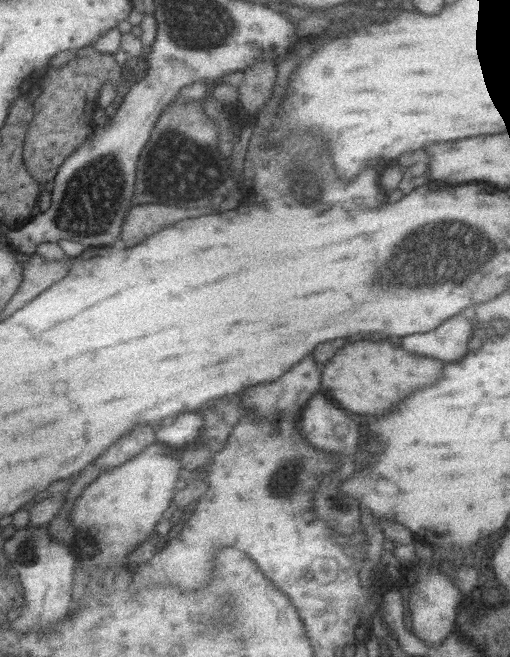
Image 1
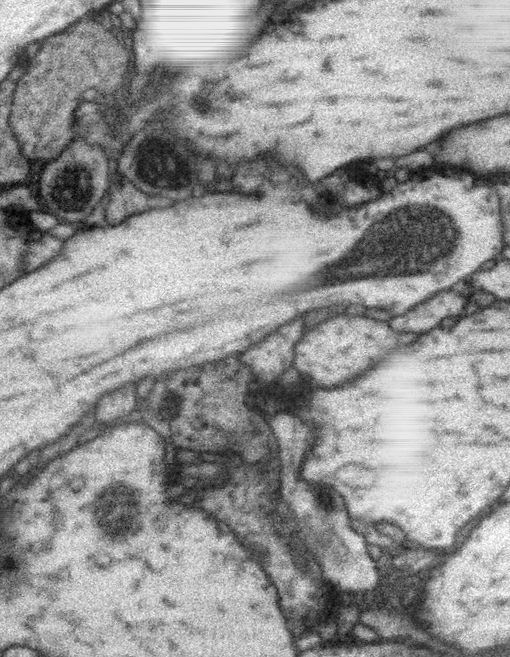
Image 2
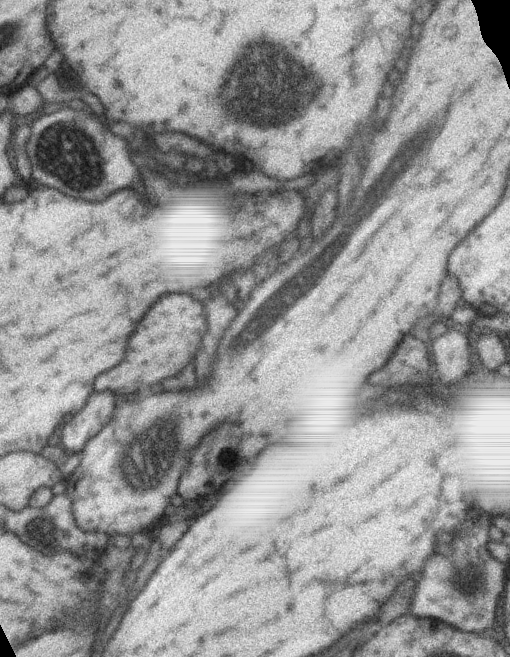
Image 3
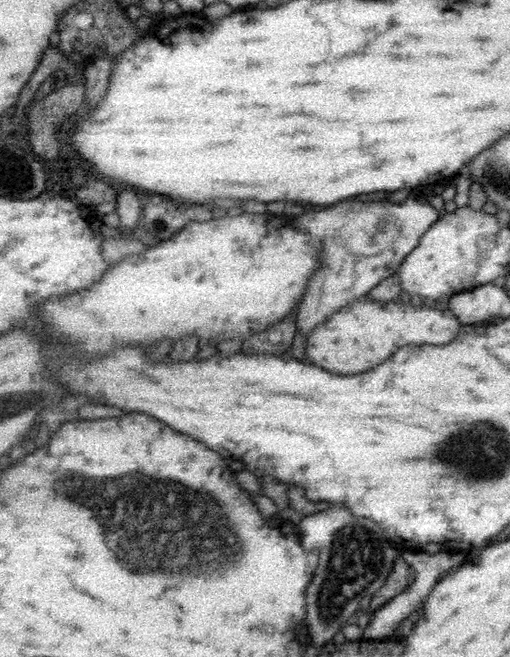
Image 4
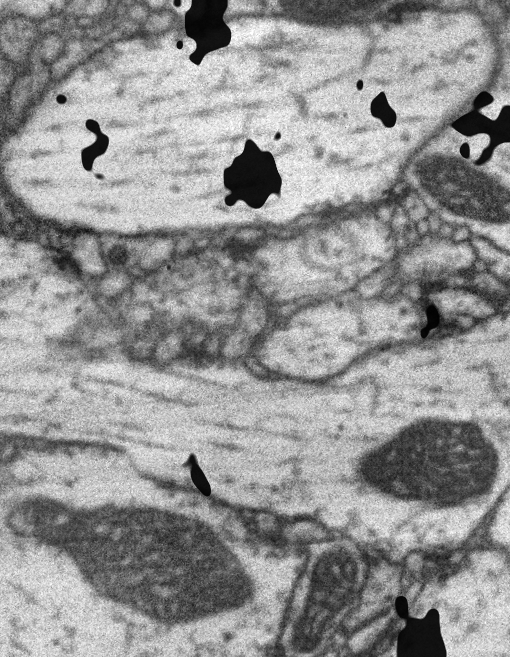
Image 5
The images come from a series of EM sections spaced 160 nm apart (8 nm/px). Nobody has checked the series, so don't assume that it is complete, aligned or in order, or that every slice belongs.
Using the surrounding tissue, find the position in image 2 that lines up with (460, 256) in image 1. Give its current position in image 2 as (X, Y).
(448, 240)

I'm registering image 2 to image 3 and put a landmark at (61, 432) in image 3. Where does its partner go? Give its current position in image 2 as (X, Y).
(462, 306)

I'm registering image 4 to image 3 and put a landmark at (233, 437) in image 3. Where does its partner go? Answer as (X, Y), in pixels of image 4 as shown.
(359, 227)

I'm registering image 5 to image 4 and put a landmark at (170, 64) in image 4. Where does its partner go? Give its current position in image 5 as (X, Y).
(124, 90)

